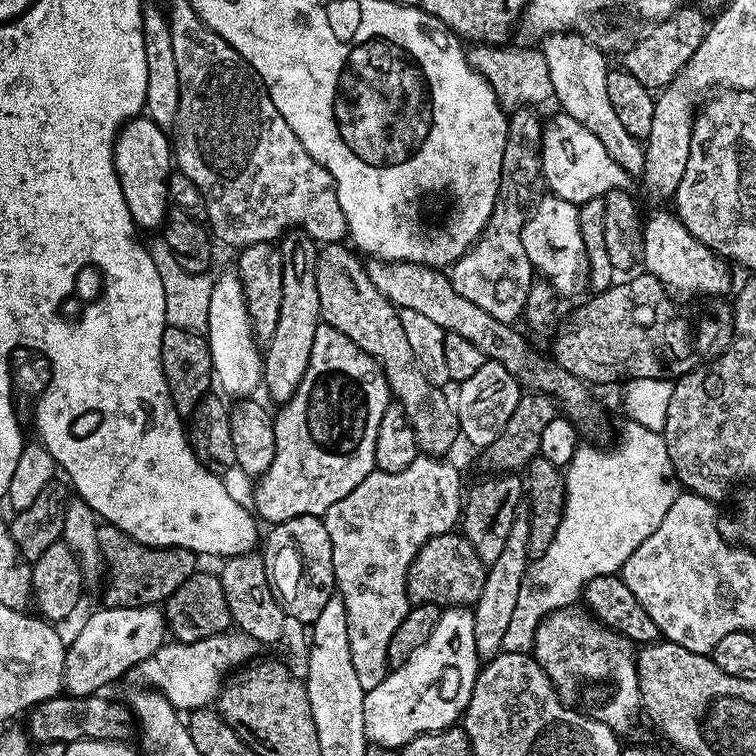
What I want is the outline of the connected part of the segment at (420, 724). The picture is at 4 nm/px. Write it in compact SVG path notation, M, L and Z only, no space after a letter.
M467 607L445 608L434 626L434 634L400 668L389 671L388 677L374 690L364 693L364 730L373 745L399 750L415 736L427 732L437 732L443 728L453 727L468 709L470 694L474 690L476 674L482 667L479 654L474 646L474 618Z

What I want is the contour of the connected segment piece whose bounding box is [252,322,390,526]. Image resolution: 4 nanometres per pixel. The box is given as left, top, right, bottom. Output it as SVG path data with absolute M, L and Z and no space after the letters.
M322 322L318 330L314 330L310 366L302 382L298 382L298 390L294 390L292 397L279 405L275 413L272 422L274 462L270 462L270 470L255 481L256 493L252 496L256 503L255 515L275 526L299 516L323 517L324 512L338 502L338 498L346 498L346 494L350 494L350 490L354 490L354 486L358 486L358 482L362 482L362 478L376 468L374 442L378 438L382 414L386 414L389 403L388 380L379 362L359 348L350 337L342 334L342 330L334 330L334 326Z

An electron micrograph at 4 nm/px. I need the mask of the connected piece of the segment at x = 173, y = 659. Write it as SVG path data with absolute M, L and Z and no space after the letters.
M239 630L220 632L216 636L189 644L165 642L157 652L150 654L150 658L136 665L134 676L144 683L141 685L162 693L173 708L188 714L193 710L207 709L207 704L217 699L229 673L243 669L249 662L255 661L258 656L256 651L256 640Z

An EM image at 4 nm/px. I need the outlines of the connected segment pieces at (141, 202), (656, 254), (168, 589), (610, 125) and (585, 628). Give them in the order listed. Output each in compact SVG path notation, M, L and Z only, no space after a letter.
M141 114L121 127L112 145L114 166L126 198L126 206L137 229L163 229L170 211L168 178L174 171L174 148L165 129Z
M671 211L668 212L656 212L649 220L643 221L643 267L652 276L657 276L669 293L675 294L677 297L727 297L729 295L727 292L733 291L732 272L728 269L730 267L729 261L720 253L712 251L698 238L694 238L694 234L690 234L690 230L686 230L680 217Z
M101 523L97 530L98 546L103 556L103 567L106 569L106 579L103 581L104 600L106 608L141 608L151 604L160 606L168 601L198 570L197 553L185 548L155 548L146 546L130 534L118 530L112 524Z
M557 30L543 37L542 44L546 66L550 66L552 95L555 103L560 103L559 111L574 118L574 122L582 122L629 177L639 177L644 171L644 144L626 131L618 114L614 114L614 106L610 106L610 93L606 91L609 57L571 30Z
M580 606L559 608L541 620L536 627L536 637L532 643L532 652L542 670L550 678L560 699L570 708L584 713L592 720L602 722L613 732L623 734L642 720L642 705L640 702L640 674L636 670L637 649L633 641L601 624L591 612Z

